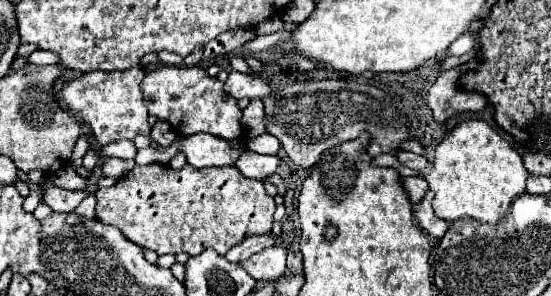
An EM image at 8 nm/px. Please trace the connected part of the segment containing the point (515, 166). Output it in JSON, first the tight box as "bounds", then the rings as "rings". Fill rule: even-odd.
{"bounds":[426,120,528,226],"rings":[[[466,120],[458,124],[454,130],[450,130],[450,134],[436,148],[434,168],[426,174],[430,190],[436,192],[432,204],[438,218],[446,222],[456,222],[458,218],[472,218],[480,224],[492,224],[492,226],[496,226],[506,216],[510,202],[526,192],[526,180],[528,172],[522,164],[520,154],[484,120]]]}

